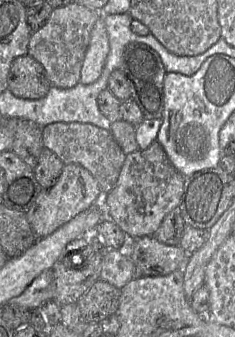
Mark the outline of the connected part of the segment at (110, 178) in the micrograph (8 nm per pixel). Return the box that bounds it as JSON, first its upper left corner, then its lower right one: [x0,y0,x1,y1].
[42,122,126,194]

